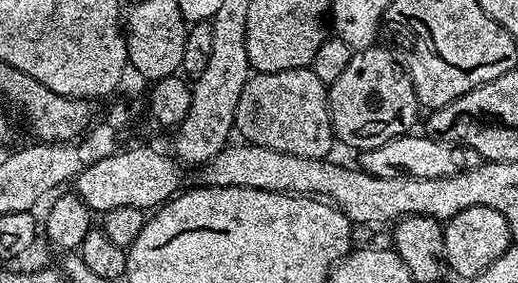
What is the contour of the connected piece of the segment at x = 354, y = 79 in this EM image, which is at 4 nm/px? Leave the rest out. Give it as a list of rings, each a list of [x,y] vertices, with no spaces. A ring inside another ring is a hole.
[[[377,44],[355,51],[342,76],[328,86],[328,107],[335,141],[353,146],[356,152],[378,148],[378,144],[386,144],[386,140],[401,138],[415,127],[412,125],[416,117],[422,114],[414,84],[399,57],[391,49],[383,50],[382,46]]]

